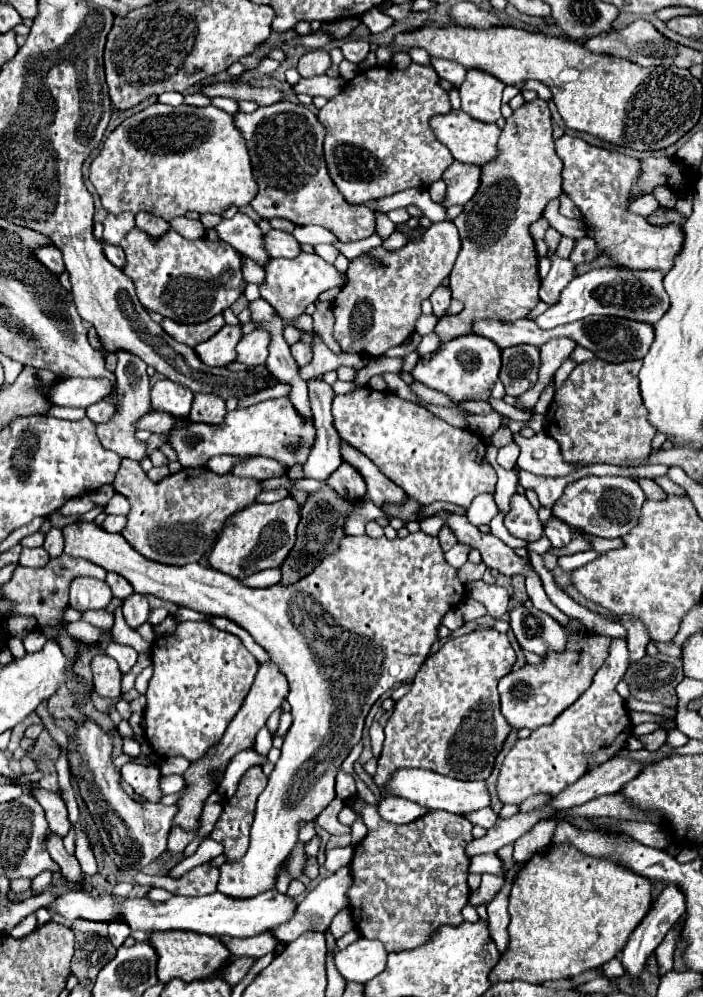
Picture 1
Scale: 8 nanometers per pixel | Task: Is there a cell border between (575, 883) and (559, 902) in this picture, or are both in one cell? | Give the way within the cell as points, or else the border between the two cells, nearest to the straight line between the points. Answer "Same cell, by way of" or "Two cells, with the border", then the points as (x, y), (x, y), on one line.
Same cell, by way of (566, 898)

